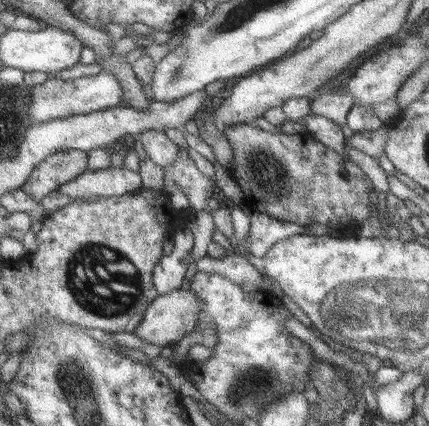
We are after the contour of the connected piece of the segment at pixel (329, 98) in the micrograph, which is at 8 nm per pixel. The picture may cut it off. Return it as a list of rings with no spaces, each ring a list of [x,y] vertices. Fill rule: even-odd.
[[[338,90],[333,94],[320,95],[310,103],[310,112],[313,115],[331,119],[337,128],[342,129],[342,133],[348,135],[350,132],[347,126],[347,116],[353,106],[353,96],[345,90]]]

